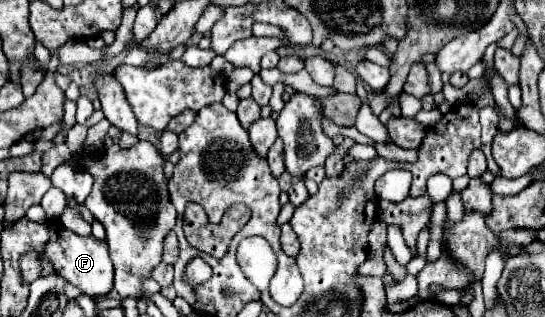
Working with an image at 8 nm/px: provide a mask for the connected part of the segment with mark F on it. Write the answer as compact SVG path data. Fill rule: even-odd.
M55 224L49 230L49 242L45 244L43 254L55 266L55 272L65 276L73 286L81 288L87 296L99 298L113 290L113 264L107 252L107 242L97 240L93 236L77 236L75 232Z

